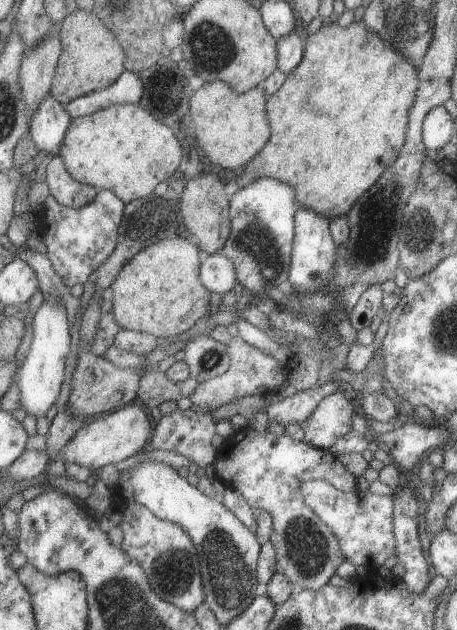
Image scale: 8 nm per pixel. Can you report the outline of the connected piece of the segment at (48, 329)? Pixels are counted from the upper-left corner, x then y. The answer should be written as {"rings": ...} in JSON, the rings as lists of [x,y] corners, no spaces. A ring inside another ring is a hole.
{"rings":[[[54,293],[44,298],[43,305],[34,316],[34,339],[29,354],[20,370],[19,386],[22,392],[22,412],[44,416],[56,403],[64,403],[67,391],[64,390],[68,356],[72,352],[71,318],[65,300]]]}

